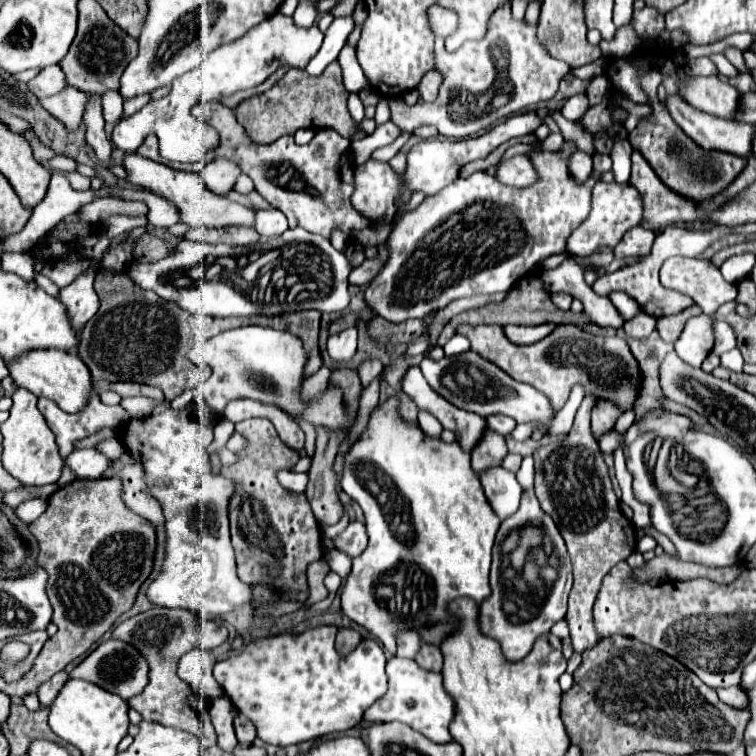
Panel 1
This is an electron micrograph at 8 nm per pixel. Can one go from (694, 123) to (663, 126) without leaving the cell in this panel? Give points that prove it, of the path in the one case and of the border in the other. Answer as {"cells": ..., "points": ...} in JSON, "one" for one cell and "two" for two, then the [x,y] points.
{"cells":"two","points":[[666,107],[671,118],[699,148],[706,151],[726,152],[733,154],[733,156],[747,159]]}

